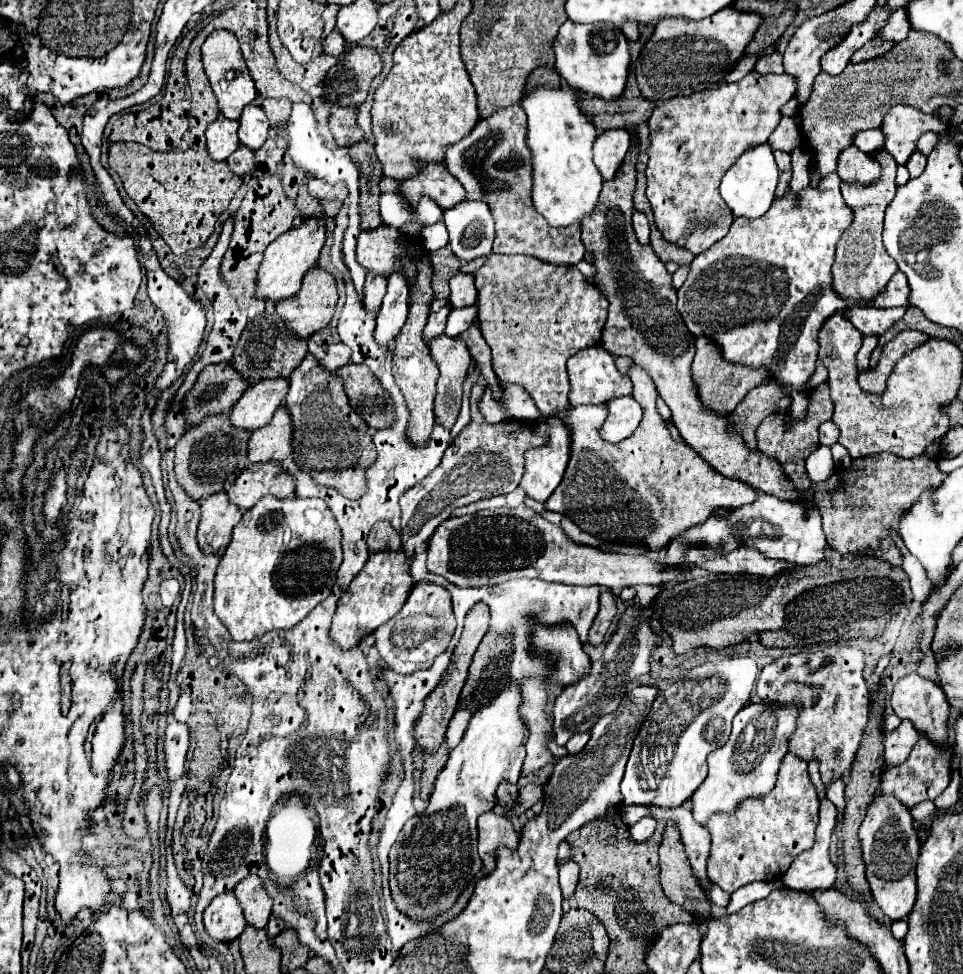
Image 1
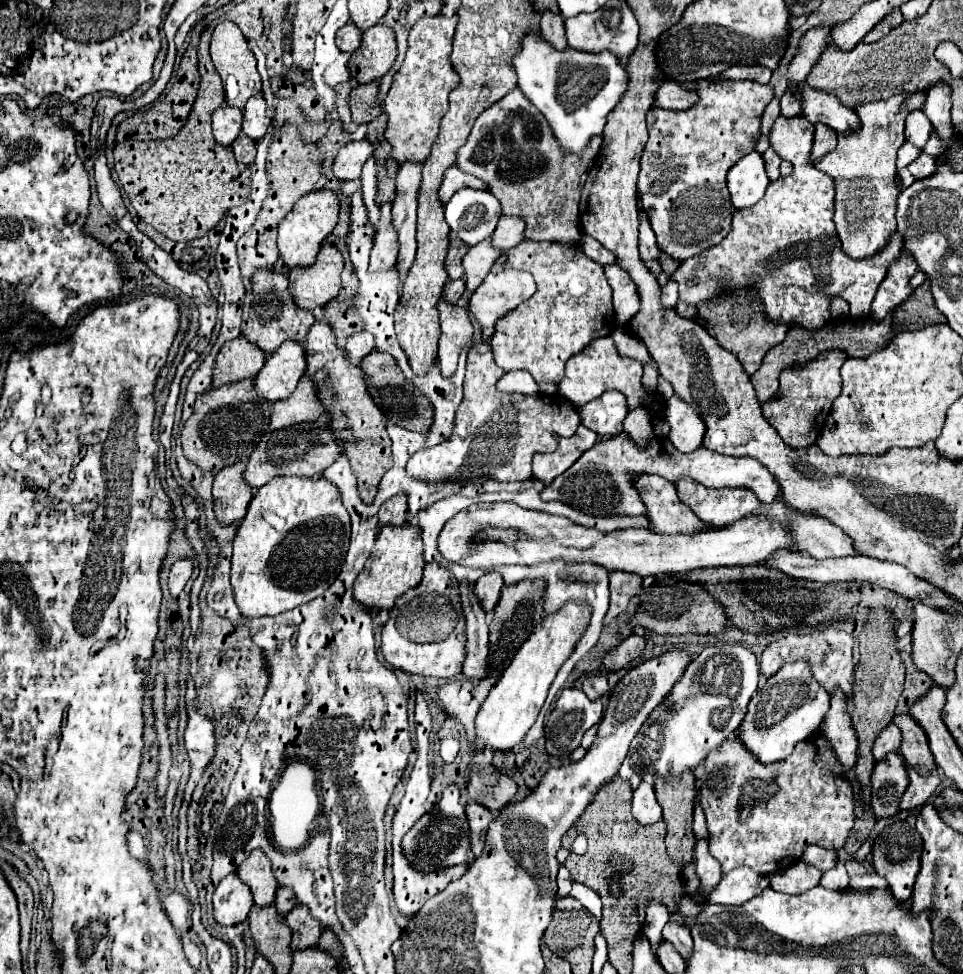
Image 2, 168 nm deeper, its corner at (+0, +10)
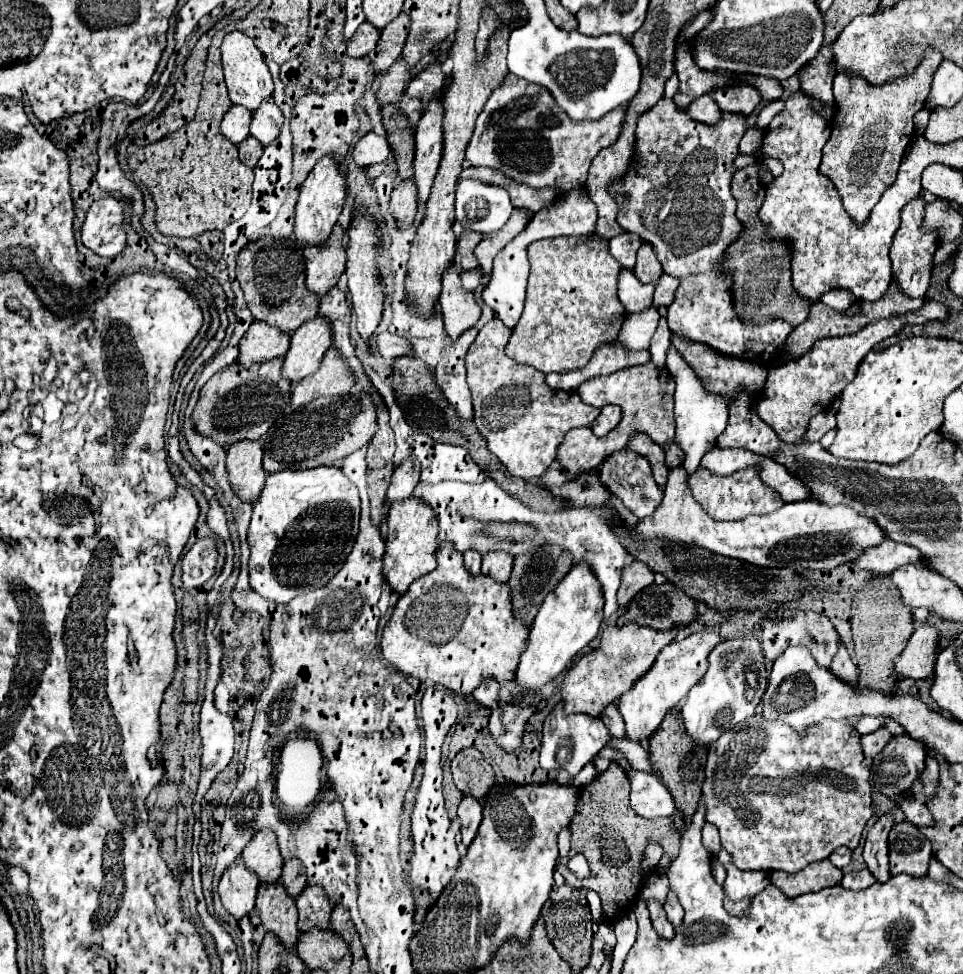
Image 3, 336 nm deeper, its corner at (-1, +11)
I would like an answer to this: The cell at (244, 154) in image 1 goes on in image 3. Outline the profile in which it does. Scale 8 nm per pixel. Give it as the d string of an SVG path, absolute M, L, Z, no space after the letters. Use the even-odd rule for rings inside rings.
M249 136L239 144L239 158L247 166L255 166L261 158L261 152L263 152L263 146L253 136Z

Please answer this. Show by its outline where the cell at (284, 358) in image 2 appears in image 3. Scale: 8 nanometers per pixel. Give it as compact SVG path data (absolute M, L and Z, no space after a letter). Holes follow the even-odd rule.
M315 316L313 320L301 324L297 332L293 332L291 348L283 358L283 378L297 382L317 372L325 352L333 344L331 332L333 328L329 324L329 318L323 316Z

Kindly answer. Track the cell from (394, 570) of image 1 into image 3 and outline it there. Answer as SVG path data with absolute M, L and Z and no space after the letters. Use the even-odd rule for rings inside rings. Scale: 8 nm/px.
M409 498L401 502L393 502L387 514L387 550L383 556L383 576L393 588L393 592L405 594L409 584L419 578L429 574L429 570L435 568L437 558L437 518L433 516L433 508L425 504L419 498Z

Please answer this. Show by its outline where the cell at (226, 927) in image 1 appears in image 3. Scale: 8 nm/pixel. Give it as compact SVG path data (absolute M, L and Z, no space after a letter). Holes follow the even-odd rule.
M239 858L225 868L219 882L219 896L229 914L233 914L235 918L243 918L255 908L257 888L257 874L247 870L245 862Z

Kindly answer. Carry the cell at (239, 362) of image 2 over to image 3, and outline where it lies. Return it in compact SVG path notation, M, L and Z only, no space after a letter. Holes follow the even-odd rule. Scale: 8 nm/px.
M255 320L241 340L241 352L237 362L251 366L253 362L267 362L285 356L289 350L289 336L279 328L273 328L261 320Z

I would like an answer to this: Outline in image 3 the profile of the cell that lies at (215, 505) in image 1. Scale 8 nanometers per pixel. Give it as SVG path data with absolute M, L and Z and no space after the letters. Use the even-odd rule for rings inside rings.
M239 440L227 450L227 470L233 490L243 502L255 502L265 486L263 442Z

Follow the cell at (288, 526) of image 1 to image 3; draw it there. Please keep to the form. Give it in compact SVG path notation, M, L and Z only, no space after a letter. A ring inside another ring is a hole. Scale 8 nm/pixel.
M337 466L285 470L267 476L267 484L253 508L247 538L251 548L251 588L263 598L287 604L291 598L327 584L341 570L355 544L359 504L357 486Z

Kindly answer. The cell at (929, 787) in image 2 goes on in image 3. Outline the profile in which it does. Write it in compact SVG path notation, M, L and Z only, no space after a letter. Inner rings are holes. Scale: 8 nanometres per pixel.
M885 814L875 822L875 826L867 834L863 858L865 858L869 872L875 876L877 882L885 882L891 876L889 874L889 858L887 858L887 852L889 852L887 834L889 834L891 826L893 826L893 818L889 814Z

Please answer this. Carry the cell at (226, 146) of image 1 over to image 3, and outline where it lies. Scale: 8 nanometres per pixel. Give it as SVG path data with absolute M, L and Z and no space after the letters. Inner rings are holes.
M231 106L221 122L221 132L227 140L233 144L243 142L249 136L249 124L251 124L251 110L243 106Z

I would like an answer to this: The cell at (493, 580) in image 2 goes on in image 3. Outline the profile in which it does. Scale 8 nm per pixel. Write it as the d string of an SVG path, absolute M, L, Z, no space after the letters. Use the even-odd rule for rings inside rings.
M489 550L483 556L481 574L493 576L499 582L507 582L513 568L513 558L505 550Z

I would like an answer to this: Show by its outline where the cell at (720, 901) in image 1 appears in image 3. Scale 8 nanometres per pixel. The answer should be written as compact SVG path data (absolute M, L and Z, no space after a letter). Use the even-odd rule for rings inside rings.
M725 850L717 854L717 860L727 870L727 880L723 884L725 896L731 896L733 900L755 898L765 888L765 884L769 884L769 876L763 874L761 870L747 870L747 872L739 870Z

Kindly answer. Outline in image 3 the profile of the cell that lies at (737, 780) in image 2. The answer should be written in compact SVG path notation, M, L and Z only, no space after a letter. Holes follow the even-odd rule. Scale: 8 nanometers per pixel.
M753 714L745 724L739 724L737 728L723 732L717 742L709 746L709 758L707 758L707 768L705 768L705 782L703 782L703 802L707 806L707 822L715 824L721 834L721 844L723 848L731 854L733 862L741 870L783 870L783 872L799 872L811 862L825 860L829 854L839 848L847 846L851 850L857 848L861 840L861 832L867 824L867 820L873 816L871 810L871 782L869 782L869 768L865 766L865 756L861 752L859 744L859 732L849 732L849 722L847 720L821 720L821 724L815 724L809 728L809 732L797 734L789 724L781 720L767 720L761 714Z

